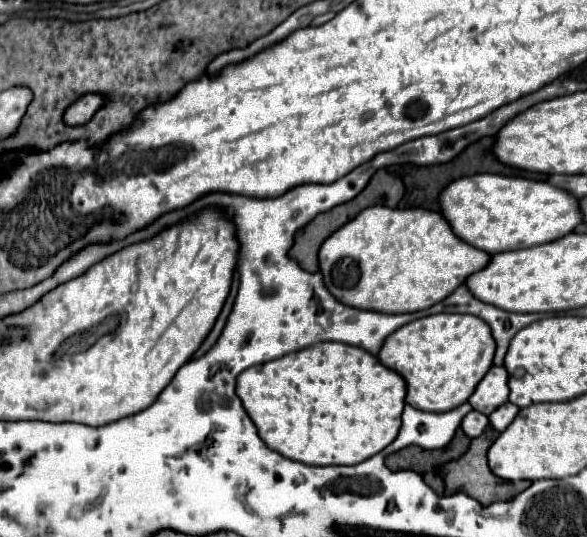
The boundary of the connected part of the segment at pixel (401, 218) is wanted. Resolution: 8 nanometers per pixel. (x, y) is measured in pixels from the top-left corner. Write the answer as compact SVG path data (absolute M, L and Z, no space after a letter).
M382 205L360 211L352 221L334 231L320 247L320 273L326 289L340 301L356 309L380 311L380 313L416 313L432 307L448 297L468 275L486 267L488 253L454 237L446 219L428 209L390 209Z

